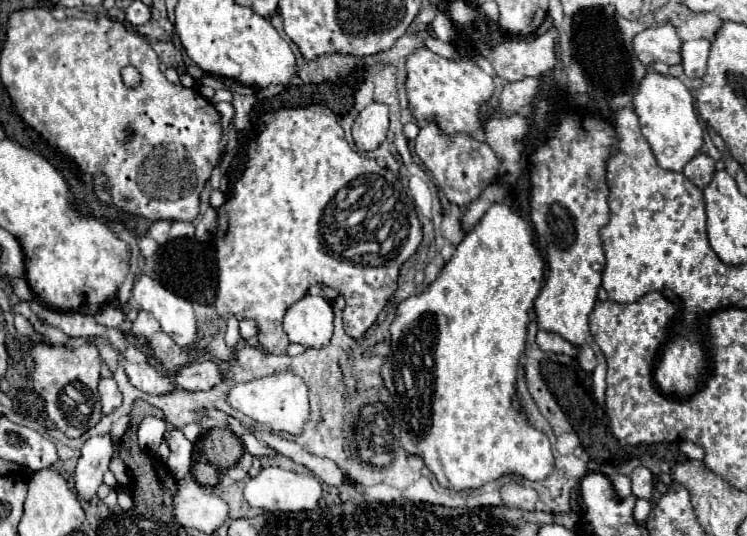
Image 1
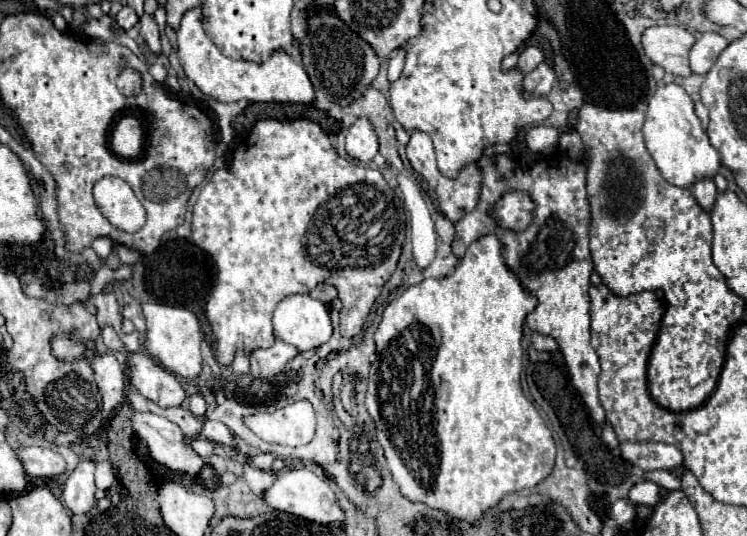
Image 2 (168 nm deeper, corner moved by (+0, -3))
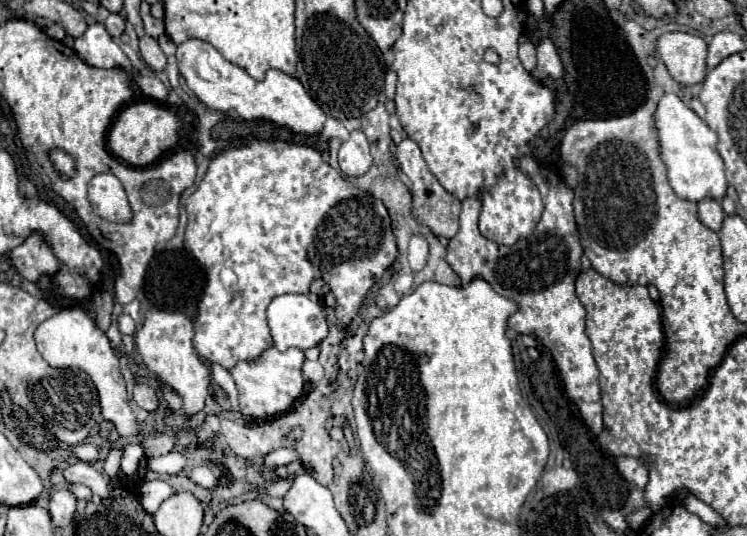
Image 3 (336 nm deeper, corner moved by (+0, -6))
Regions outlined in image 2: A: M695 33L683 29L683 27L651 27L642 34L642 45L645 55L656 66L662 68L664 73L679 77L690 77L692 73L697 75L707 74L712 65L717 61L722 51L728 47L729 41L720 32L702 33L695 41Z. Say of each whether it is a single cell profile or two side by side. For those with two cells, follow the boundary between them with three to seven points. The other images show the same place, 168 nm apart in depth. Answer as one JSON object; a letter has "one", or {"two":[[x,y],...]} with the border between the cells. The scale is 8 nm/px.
{"A":{"two":[[696,42],[690,47],[688,53],[690,70],[692,72]]}}

